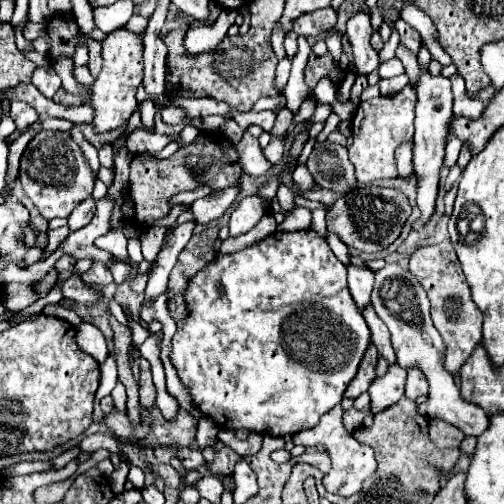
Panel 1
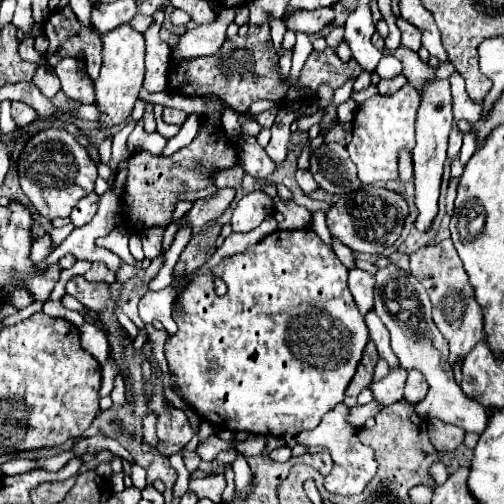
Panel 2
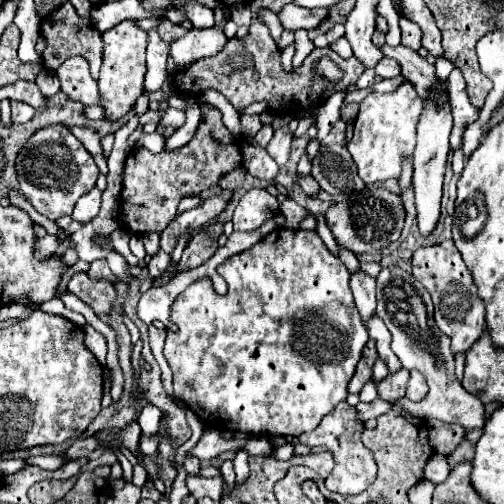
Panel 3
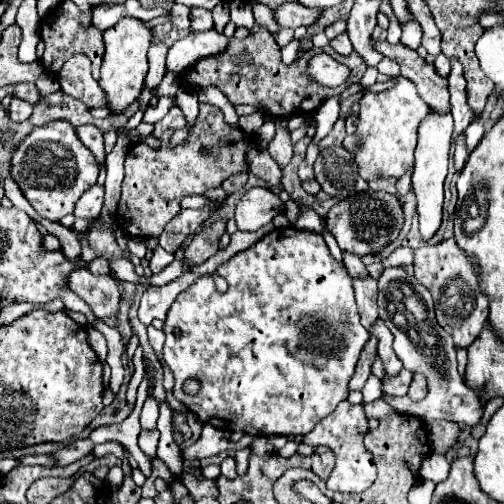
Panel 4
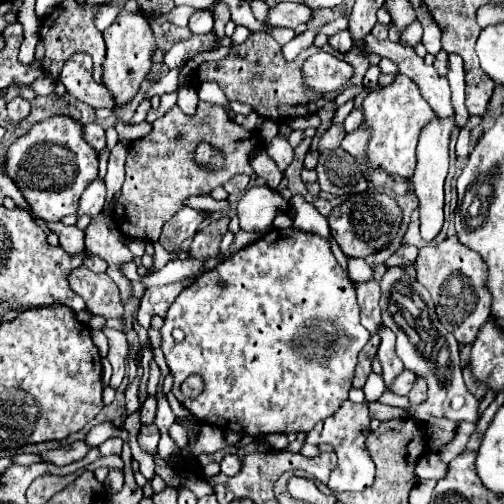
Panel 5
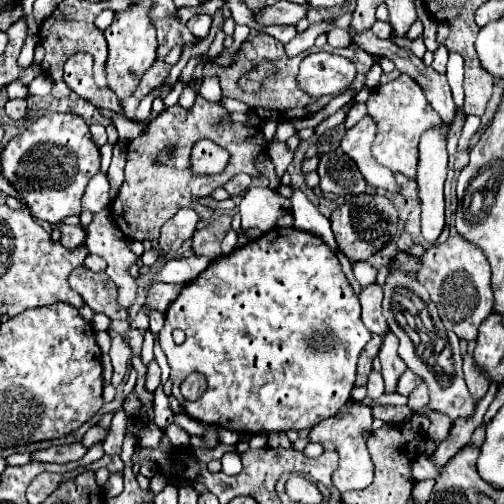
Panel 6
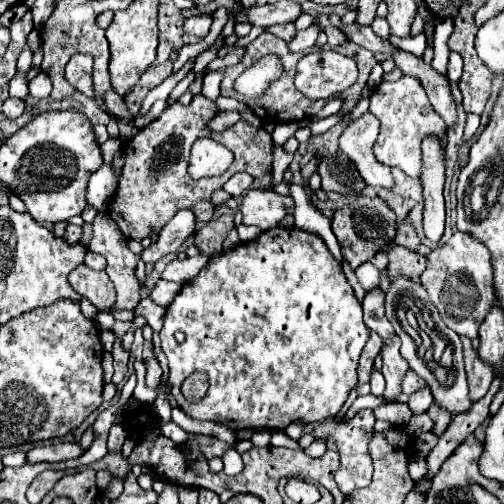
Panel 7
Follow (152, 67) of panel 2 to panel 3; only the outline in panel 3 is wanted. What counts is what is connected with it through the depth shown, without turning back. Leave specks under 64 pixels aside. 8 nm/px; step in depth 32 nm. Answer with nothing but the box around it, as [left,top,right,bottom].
[144,28,170,92]

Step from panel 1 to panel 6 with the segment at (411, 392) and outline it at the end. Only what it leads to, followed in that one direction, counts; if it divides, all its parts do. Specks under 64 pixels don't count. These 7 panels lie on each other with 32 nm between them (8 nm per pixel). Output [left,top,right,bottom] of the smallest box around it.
[408,382,428,412]

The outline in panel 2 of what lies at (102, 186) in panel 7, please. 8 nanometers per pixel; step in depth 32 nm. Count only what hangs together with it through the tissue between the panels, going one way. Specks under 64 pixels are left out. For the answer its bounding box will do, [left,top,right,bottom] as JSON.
[70,192,100,226]

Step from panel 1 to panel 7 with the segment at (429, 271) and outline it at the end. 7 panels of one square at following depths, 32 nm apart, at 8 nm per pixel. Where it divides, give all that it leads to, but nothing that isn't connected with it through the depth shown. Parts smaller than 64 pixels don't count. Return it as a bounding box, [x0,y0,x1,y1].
[420,230,496,338]

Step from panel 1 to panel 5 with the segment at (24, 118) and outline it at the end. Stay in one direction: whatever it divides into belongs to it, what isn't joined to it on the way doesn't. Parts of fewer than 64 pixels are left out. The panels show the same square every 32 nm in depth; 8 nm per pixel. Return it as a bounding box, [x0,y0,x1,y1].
[6,98,30,122]

